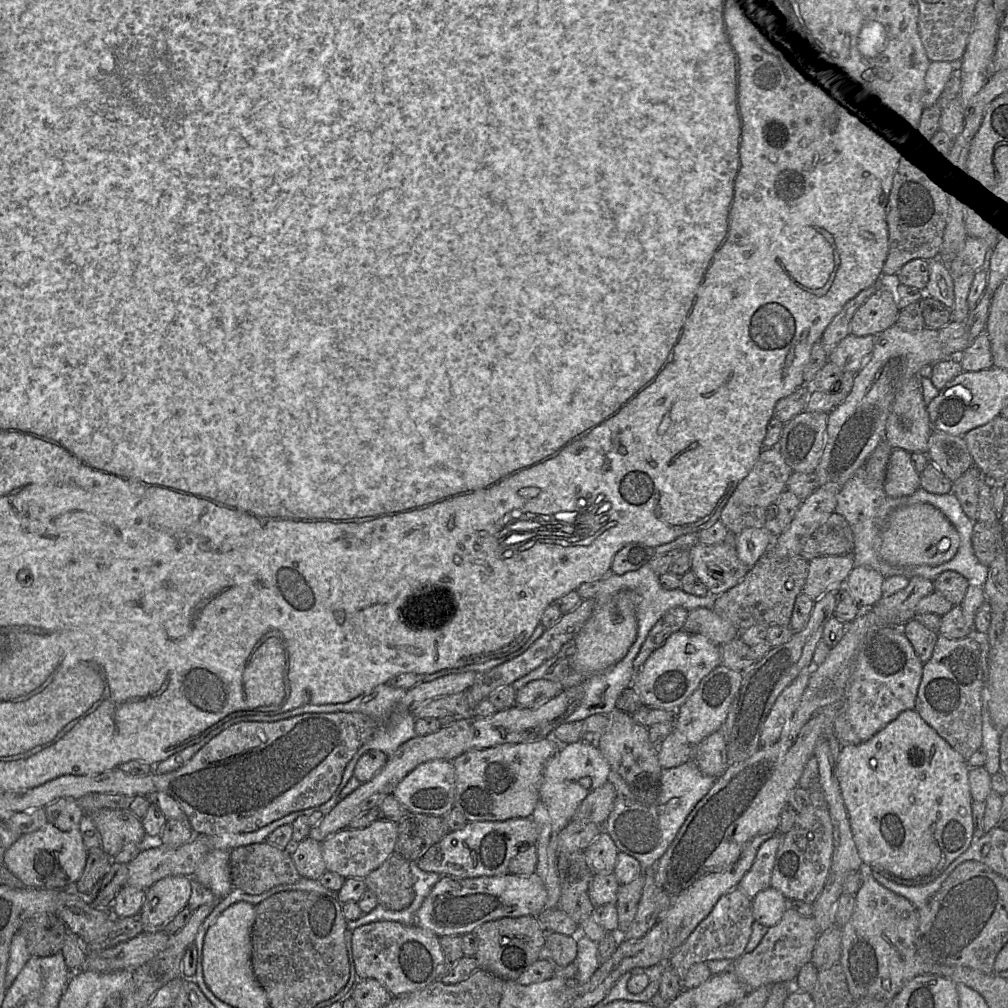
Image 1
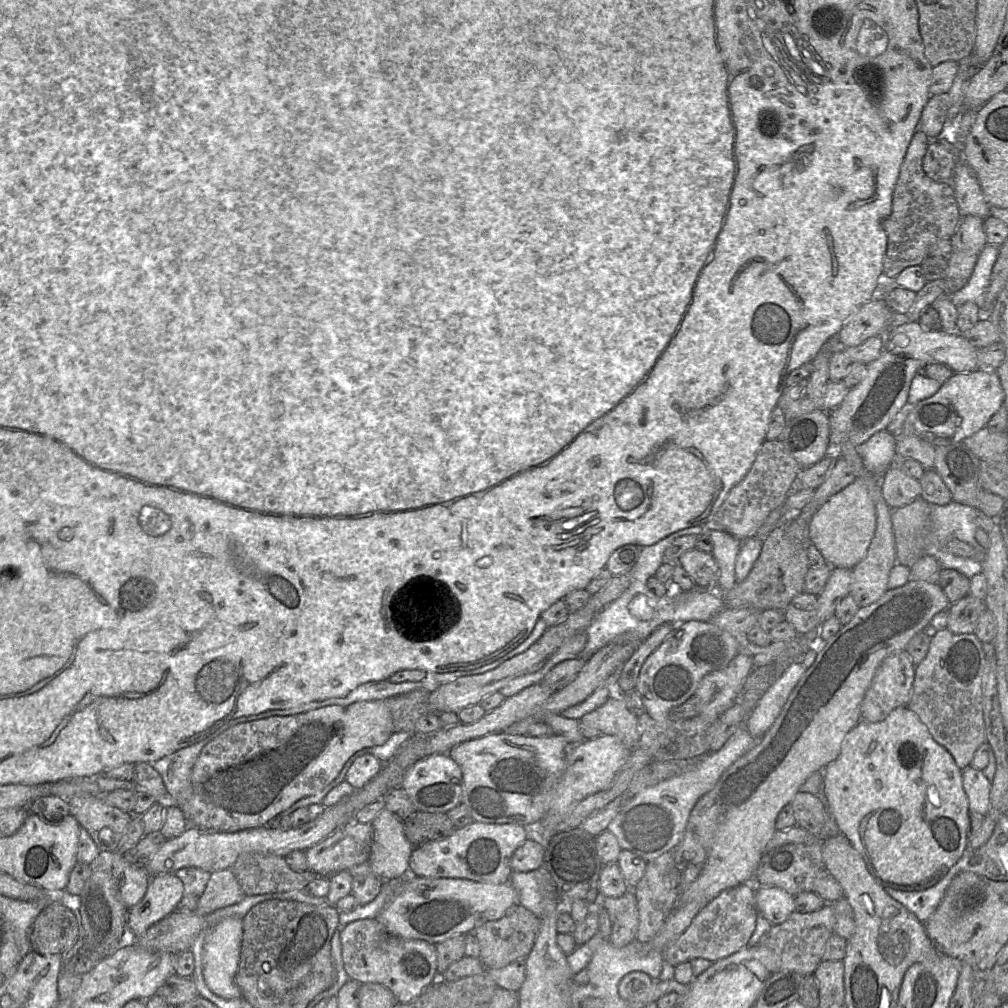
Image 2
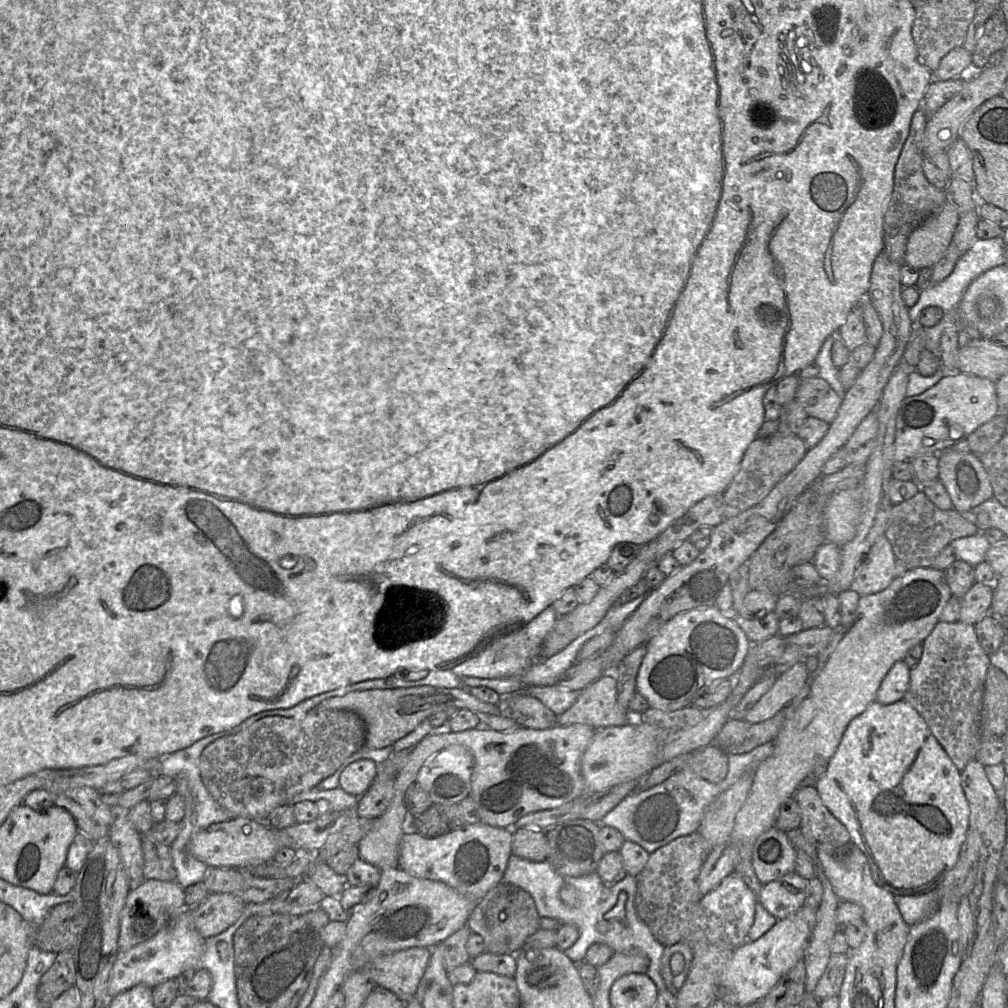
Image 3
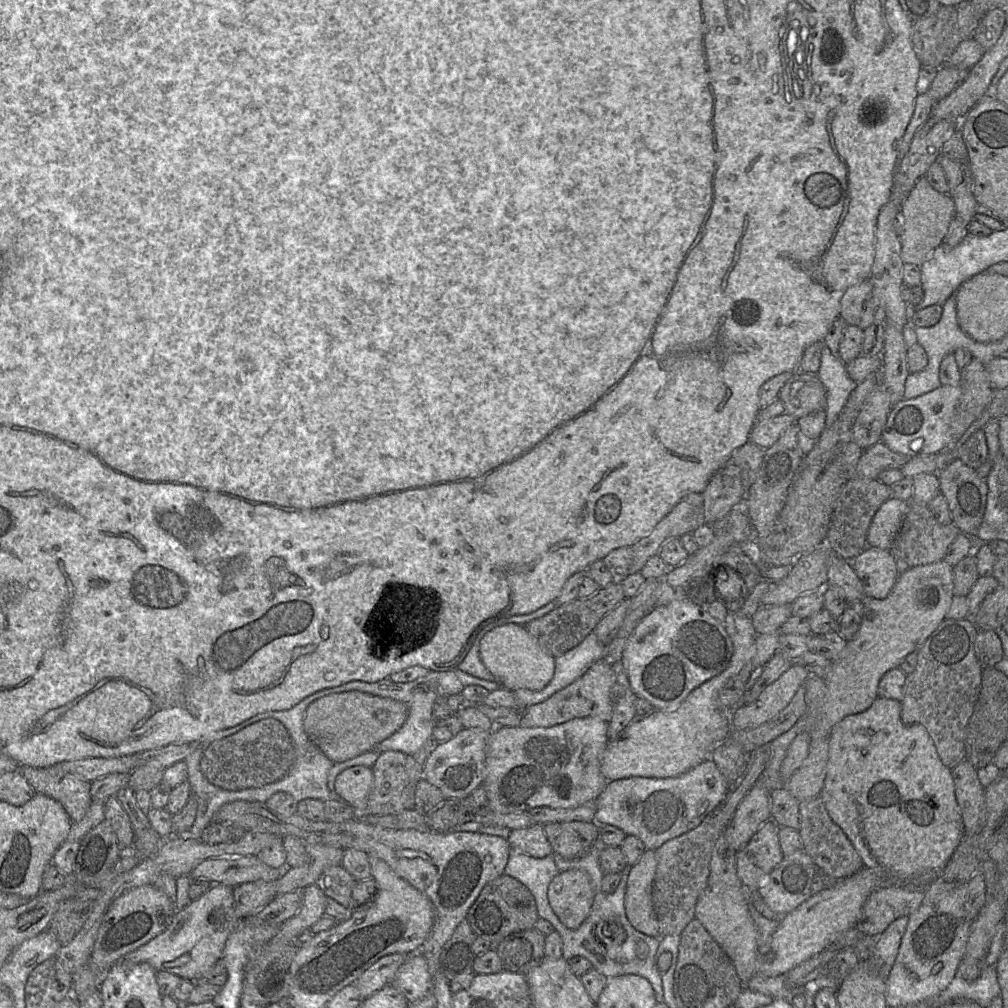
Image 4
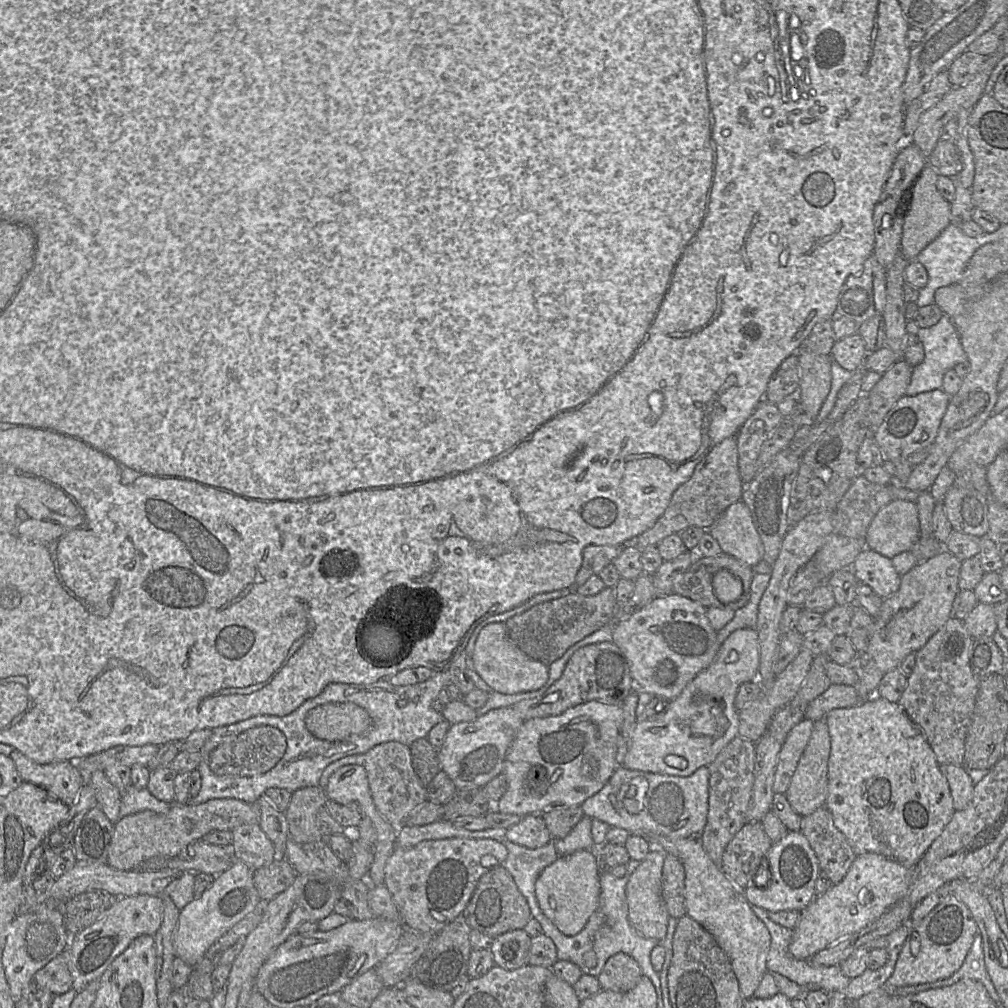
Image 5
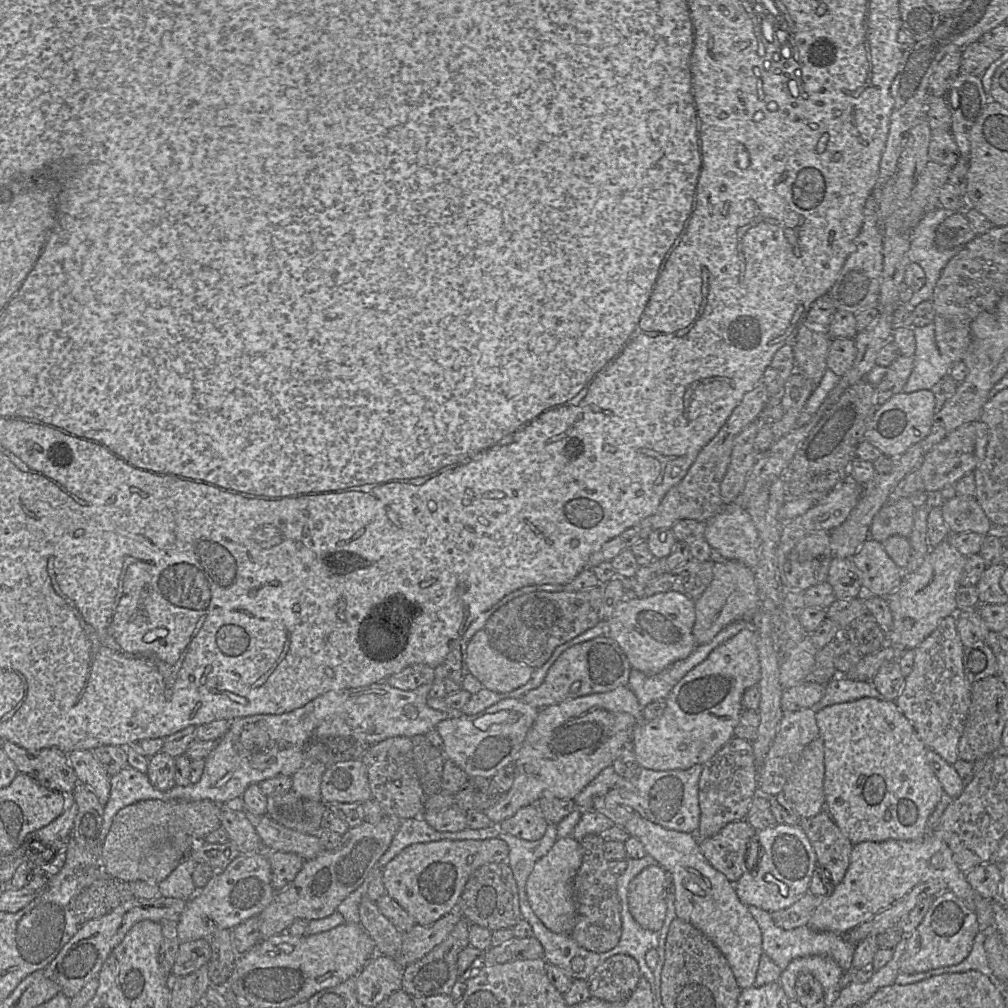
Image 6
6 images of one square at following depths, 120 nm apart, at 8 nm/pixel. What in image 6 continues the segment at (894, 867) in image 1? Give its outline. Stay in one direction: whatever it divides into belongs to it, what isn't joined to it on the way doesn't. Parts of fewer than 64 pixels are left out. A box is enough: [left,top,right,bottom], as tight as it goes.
[816,697,946,844]

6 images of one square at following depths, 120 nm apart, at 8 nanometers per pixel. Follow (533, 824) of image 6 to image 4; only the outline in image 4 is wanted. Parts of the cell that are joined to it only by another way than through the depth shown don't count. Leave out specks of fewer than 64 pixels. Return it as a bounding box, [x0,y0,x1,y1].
[507,824,554,858]

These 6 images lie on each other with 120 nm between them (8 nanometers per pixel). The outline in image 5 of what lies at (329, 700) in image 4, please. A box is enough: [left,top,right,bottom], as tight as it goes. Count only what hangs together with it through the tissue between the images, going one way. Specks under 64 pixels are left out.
[305,703,372,742]

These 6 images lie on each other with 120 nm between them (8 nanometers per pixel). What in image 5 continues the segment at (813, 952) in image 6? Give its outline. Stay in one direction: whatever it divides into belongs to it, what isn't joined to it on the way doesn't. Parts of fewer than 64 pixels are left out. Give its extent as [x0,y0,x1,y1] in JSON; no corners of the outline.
[751,905,851,993]

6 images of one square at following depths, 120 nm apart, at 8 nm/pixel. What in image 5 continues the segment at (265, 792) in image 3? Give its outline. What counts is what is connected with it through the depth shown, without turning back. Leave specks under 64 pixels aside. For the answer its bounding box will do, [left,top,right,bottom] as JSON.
[209,726,286,776]

